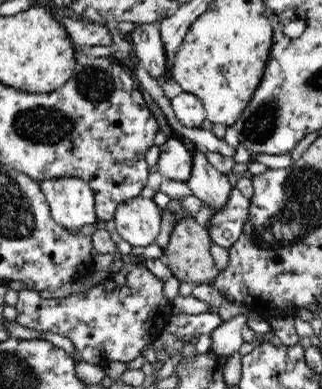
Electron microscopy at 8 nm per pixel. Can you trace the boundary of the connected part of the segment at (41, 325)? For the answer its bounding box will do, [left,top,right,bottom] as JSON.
[16,262,173,368]

